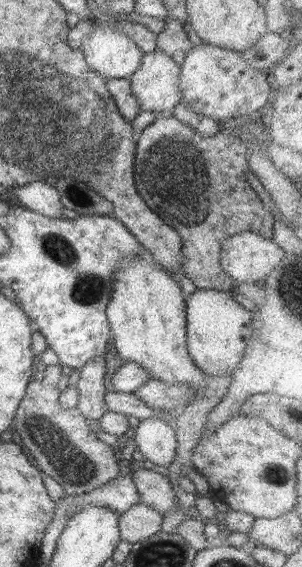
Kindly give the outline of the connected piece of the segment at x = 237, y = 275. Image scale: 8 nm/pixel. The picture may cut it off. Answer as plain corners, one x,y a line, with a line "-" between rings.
239,232
228,238
220,247
220,266
222,270
233,279
234,284
240,282
251,283
257,278
263,278
269,273
279,260
284,257
284,252
271,239
266,240
252,232

